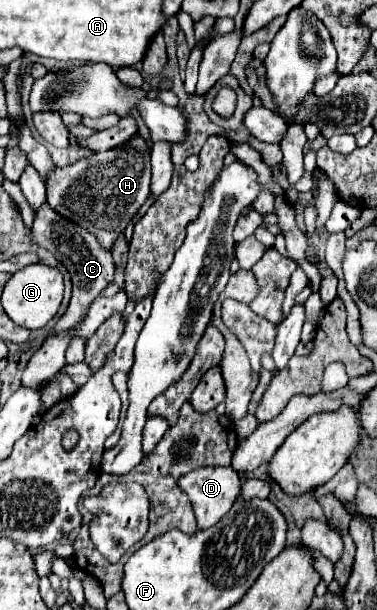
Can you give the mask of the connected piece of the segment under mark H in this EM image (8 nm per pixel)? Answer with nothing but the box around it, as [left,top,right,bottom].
[45,137,151,251]

